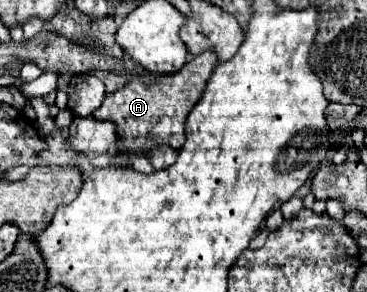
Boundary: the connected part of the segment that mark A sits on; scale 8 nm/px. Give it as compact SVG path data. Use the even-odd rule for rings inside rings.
M208 49L192 57L192 61L186 63L180 71L156 75L154 85L146 85L142 77L138 79L130 77L124 87L104 97L102 105L92 113L92 117L114 121L118 137L124 139L128 151L146 153L152 145L170 145L174 149L180 149L184 145L186 117L200 99L206 81L214 69L214 63L216 63L216 53L214 49Z

